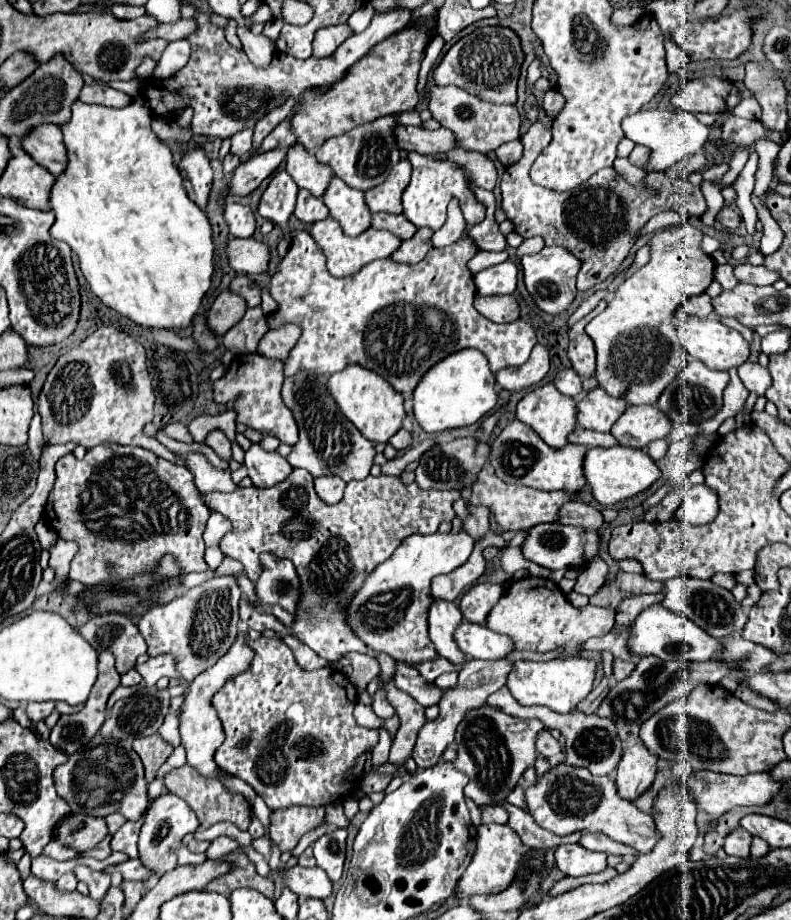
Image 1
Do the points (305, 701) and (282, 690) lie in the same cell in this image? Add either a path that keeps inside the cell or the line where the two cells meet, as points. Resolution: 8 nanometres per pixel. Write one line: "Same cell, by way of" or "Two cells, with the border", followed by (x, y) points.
Same cell, by way of (289, 691)

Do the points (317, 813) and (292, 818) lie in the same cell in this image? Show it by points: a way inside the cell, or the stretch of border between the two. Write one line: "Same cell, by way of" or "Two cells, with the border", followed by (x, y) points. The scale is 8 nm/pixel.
Same cell, by way of (306, 821)

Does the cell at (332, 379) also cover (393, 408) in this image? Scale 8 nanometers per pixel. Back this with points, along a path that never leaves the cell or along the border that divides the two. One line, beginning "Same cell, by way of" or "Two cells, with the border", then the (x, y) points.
Same cell, by way of (379, 386)

